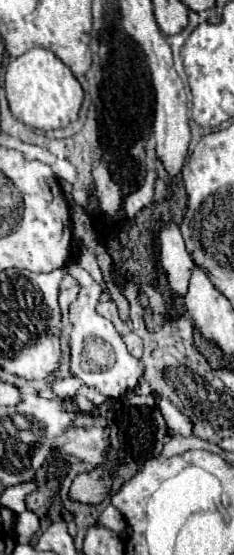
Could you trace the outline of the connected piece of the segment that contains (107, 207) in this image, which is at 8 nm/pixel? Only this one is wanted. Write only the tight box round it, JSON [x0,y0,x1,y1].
[92,159,124,215]

